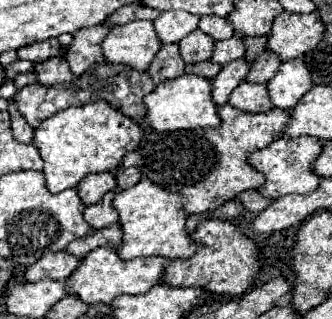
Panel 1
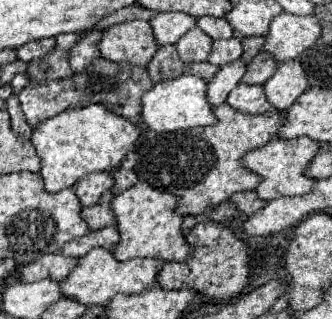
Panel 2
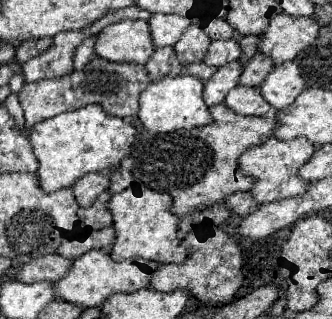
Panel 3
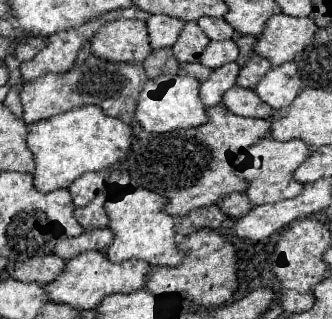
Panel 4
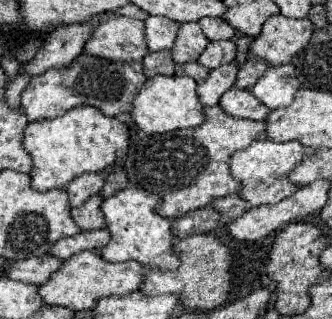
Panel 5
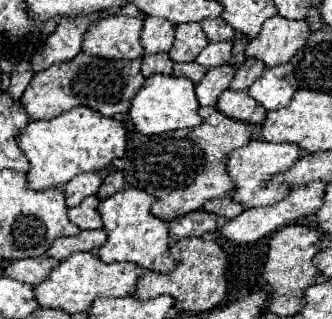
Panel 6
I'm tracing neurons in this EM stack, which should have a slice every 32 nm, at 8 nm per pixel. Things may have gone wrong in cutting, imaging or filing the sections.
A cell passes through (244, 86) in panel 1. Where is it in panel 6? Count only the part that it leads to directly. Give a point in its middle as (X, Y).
(235, 105)

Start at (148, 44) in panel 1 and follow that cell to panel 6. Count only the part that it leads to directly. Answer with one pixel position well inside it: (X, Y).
(113, 38)

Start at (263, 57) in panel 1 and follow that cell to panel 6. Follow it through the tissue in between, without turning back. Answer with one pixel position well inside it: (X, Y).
(246, 75)

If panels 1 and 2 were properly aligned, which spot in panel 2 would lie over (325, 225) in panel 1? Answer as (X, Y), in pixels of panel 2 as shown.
(325, 225)

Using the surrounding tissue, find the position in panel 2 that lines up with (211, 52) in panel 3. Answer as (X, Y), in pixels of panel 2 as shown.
(211, 52)

